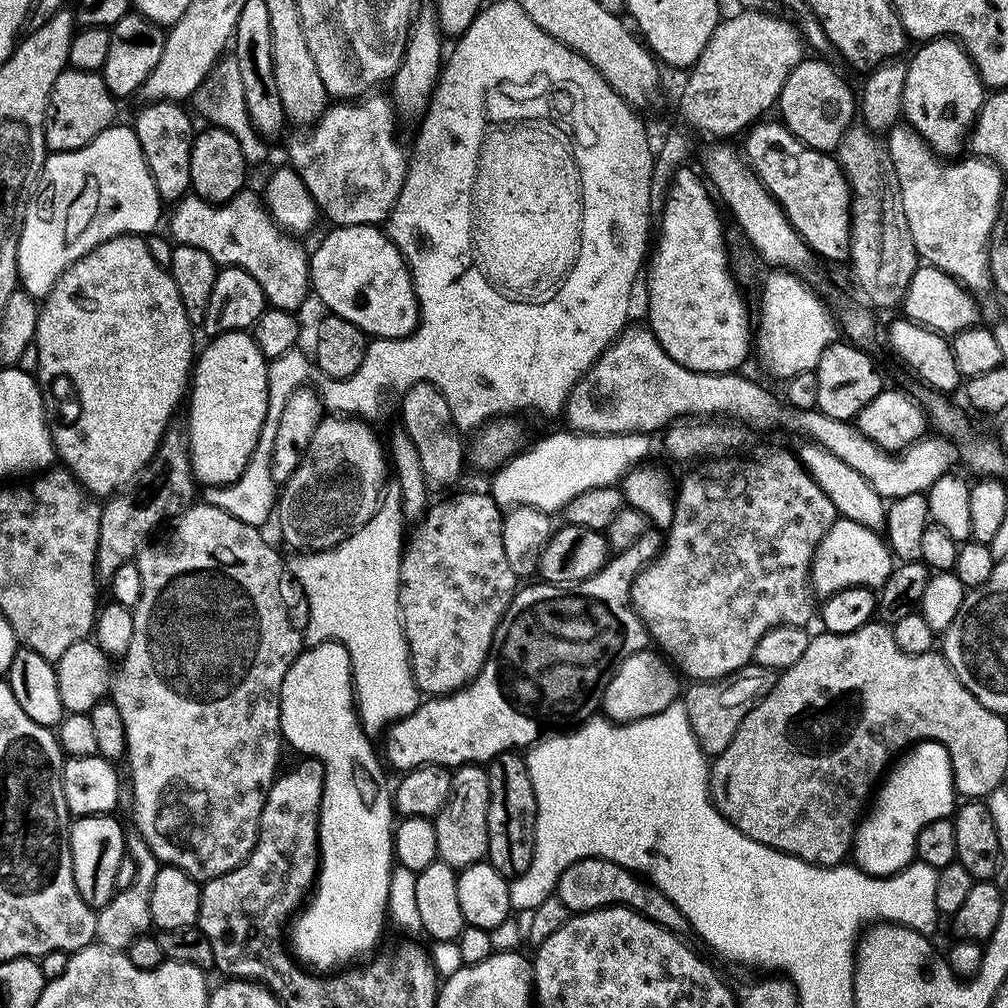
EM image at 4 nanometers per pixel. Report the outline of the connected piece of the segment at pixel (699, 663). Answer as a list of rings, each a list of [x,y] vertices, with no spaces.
[[[772,448],[769,452],[762,453],[757,460],[732,459],[736,458],[720,458],[715,462],[701,463],[699,465],[701,468],[697,472],[689,474],[688,485],[675,493],[676,513],[673,516],[673,524],[666,529],[660,553],[656,555],[656,559],[651,564],[646,565],[636,575],[636,580],[632,584],[632,607],[644,621],[644,626],[648,629],[648,635],[654,644],[656,640],[655,647],[685,677],[688,675],[687,679],[692,682],[721,680],[724,676],[740,671],[741,668],[747,668],[749,664],[753,663],[756,647],[762,634],[766,634],[771,628],[776,628],[780,624],[804,628],[811,620],[814,620],[814,604],[812,608],[814,589],[810,583],[812,558],[816,555],[816,548],[822,542],[822,538],[838,519],[834,502],[830,502],[830,498],[826,498],[822,486],[818,486],[818,482],[814,482],[814,478],[804,469],[804,464],[795,451],[787,452],[784,448]]]

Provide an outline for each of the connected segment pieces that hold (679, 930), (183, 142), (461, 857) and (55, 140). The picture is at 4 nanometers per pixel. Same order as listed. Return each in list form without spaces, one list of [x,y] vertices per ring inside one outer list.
[[[591,856],[566,866],[566,870],[556,882],[555,895],[559,903],[563,907],[565,904],[569,908],[567,911],[572,914],[589,912],[595,908],[623,906],[642,913],[646,919],[670,930],[676,936],[683,937],[686,932],[686,921],[682,910],[678,910],[678,906],[674,906],[674,902],[670,902],[666,894],[659,892],[653,884],[649,884],[637,873],[609,860],[603,860],[600,856]]]
[[[158,100],[143,105],[145,108],[136,116],[134,127],[138,146],[142,146],[142,154],[146,158],[146,166],[150,170],[150,178],[154,178],[154,186],[158,190],[161,201],[171,206],[184,196],[189,195],[190,182],[190,150],[194,139],[194,127],[183,103],[175,100]]]
[[[462,764],[452,772],[450,794],[442,810],[434,818],[438,834],[439,859],[457,870],[479,864],[488,855],[488,811],[490,810],[490,778],[484,764]]]
[[[65,68],[50,90],[50,102],[44,123],[44,146],[49,153],[73,152],[86,146],[102,130],[112,127],[116,116],[117,97],[110,94],[100,72],[83,72],[77,68]]]

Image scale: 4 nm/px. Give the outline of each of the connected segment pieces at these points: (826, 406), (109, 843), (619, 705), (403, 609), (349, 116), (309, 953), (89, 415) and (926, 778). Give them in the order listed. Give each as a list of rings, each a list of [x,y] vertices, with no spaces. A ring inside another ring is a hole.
[[[835,342],[826,346],[818,360],[815,369],[818,378],[818,402],[815,411],[830,418],[852,422],[859,412],[866,410],[866,406],[870,406],[870,402],[874,402],[874,398],[878,398],[878,394],[884,391],[886,381],[880,377],[875,362],[863,352],[863,347],[851,342],[843,343]]]
[[[115,815],[82,816],[73,819],[68,833],[68,844],[72,847],[72,865],[74,866],[74,882],[78,886],[78,894],[90,907],[97,910],[106,906],[116,895],[114,878],[118,875],[118,862],[126,854],[126,831],[116,821]]]
[[[645,650],[636,652],[610,678],[610,686],[606,686],[602,712],[609,721],[618,724],[629,724],[631,720],[650,718],[666,706],[677,703],[682,692],[681,677],[677,669],[659,651]],[[677,676],[677,677],[676,677]],[[605,712],[605,713],[604,713]]]
[[[487,491],[484,492],[460,492],[441,504],[433,503],[423,520],[411,529],[412,537],[407,537],[400,557],[400,619],[404,626],[404,637],[408,640],[408,654],[412,661],[412,677],[416,679],[416,687],[421,693],[429,697],[451,696],[452,693],[464,688],[482,670],[482,666],[488,657],[488,651],[494,638],[494,630],[506,614],[506,610],[512,601],[512,595],[518,591],[518,577],[514,570],[510,570],[510,562],[506,562],[506,546],[502,546],[502,530],[504,529],[505,513],[502,511],[496,499]]]
[[[369,94],[363,98],[357,98],[351,102],[336,102],[324,109],[319,120],[311,125],[307,130],[296,130],[296,133],[288,140],[288,160],[287,163],[296,169],[296,172],[302,178],[306,190],[312,196],[312,200],[321,213],[324,212],[332,219],[331,223],[336,226],[362,226],[363,224],[383,225],[387,221],[388,215],[392,213],[394,202],[402,190],[404,180],[408,177],[408,162],[410,159],[406,148],[400,145],[400,140],[396,137],[396,124],[398,117],[395,109],[392,107],[391,99],[387,95],[376,96],[380,94]]]
[[[324,650],[301,652],[282,682],[280,695],[280,735],[287,747],[289,744],[297,748],[301,757],[324,763],[324,793],[320,803],[320,871],[316,874],[310,899],[291,921],[290,948],[295,959],[309,969],[336,970],[366,955],[384,932],[389,915],[388,891],[394,867],[394,796],[384,777],[385,765],[377,749],[376,752],[372,749],[373,741],[356,714],[350,654],[343,650],[320,651]]]
[[[136,234],[110,238],[94,250],[90,250],[90,254],[78,258],[78,262],[70,265],[56,279],[50,294],[43,297],[34,341],[34,353],[36,352],[34,372],[38,377],[40,393],[44,396],[44,413],[48,415],[48,428],[52,431],[52,444],[56,447],[57,457],[63,461],[69,472],[73,472],[80,479],[80,483],[93,496],[107,498],[119,492],[121,488],[131,485],[152,460],[156,447],[160,445],[165,432],[173,423],[172,415],[175,414],[180,399],[183,396],[185,399],[190,388],[190,377],[194,367],[192,324],[193,321],[182,306],[182,298],[178,298],[178,286],[174,286],[174,278],[167,268],[158,266],[158,262],[154,262],[154,254],[146,250],[146,239]]]
[[[922,740],[911,745],[887,769],[866,815],[856,829],[855,867],[869,876],[892,876],[901,872],[916,860],[916,843],[918,834],[922,834],[922,826],[951,817],[957,804],[956,773],[952,771],[948,751],[933,740]]]

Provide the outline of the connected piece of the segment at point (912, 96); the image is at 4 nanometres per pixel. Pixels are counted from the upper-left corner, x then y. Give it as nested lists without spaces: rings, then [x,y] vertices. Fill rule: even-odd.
[[[925,40],[907,61],[901,106],[903,119],[934,149],[937,156],[956,158],[965,151],[976,115],[984,104],[986,89],[968,51],[958,40]]]

